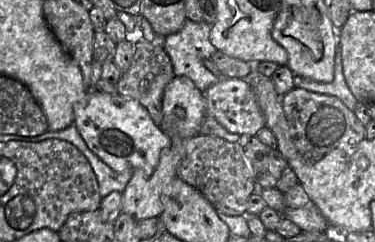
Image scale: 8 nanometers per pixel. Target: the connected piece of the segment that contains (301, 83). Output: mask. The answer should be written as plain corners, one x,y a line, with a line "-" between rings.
334,26
336,37
336,55
334,65
334,79
330,83
321,83
298,75
294,76
294,86
314,93
335,96
350,110
354,111
358,100
349,89
343,74
343,63
339,47
339,28

